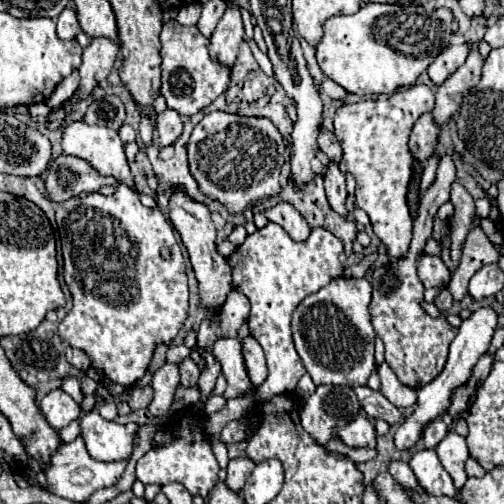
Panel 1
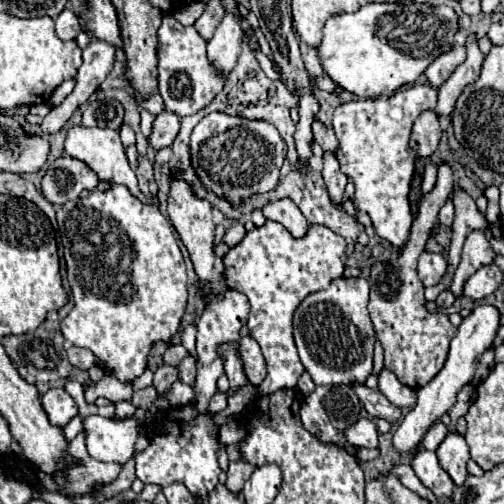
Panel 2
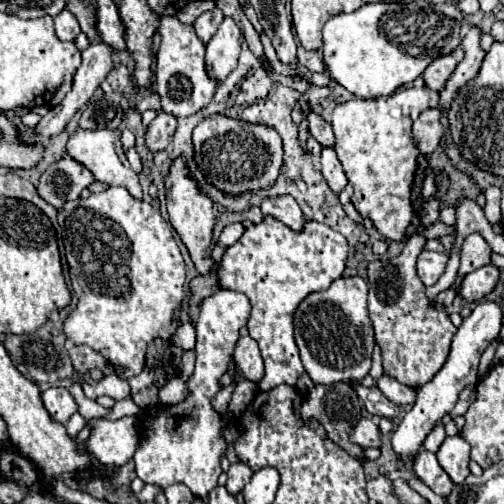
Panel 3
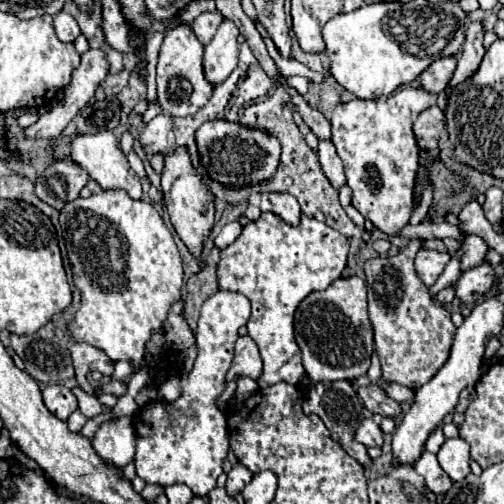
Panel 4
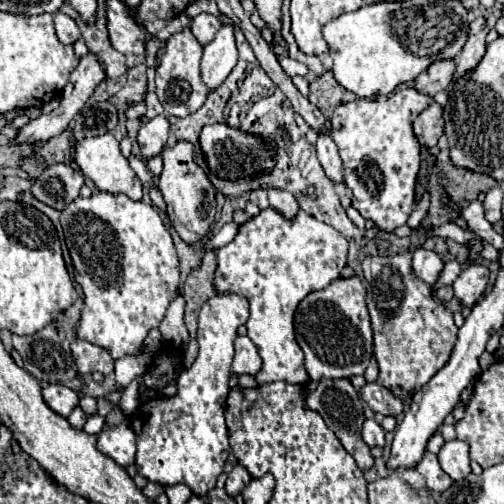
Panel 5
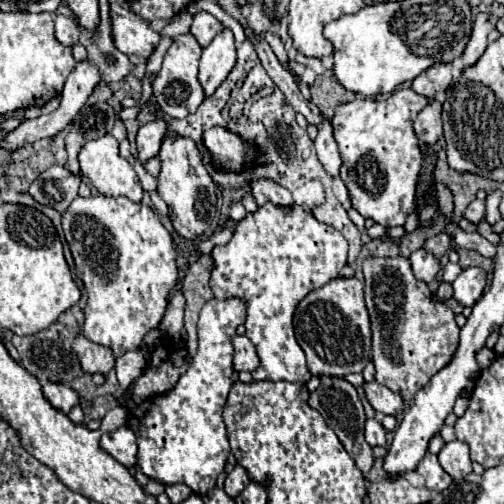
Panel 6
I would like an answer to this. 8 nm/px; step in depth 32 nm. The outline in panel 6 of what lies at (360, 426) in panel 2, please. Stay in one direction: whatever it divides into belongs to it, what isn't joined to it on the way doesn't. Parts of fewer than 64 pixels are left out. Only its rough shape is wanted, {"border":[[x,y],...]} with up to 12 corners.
{"border":[[366,420],[364,438],[370,446],[386,446],[386,430]]}

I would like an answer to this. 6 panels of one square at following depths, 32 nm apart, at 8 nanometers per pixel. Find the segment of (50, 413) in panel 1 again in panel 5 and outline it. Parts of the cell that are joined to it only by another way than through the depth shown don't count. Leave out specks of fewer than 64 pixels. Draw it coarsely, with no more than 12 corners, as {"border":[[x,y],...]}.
{"border":[[64,384],[44,386],[48,408],[68,418],[78,406],[76,392]]}

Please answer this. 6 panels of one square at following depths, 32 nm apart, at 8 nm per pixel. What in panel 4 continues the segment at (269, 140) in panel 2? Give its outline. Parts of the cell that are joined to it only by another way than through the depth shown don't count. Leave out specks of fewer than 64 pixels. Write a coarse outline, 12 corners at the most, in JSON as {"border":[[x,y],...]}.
{"border":[[230,120],[196,130],[200,166],[226,188],[272,180],[276,134]]}

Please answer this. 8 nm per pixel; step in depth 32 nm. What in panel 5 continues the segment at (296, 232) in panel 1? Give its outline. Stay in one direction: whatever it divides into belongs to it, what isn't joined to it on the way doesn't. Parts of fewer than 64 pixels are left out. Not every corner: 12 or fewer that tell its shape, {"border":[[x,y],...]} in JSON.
{"border":[[262,190],[260,210],[274,208],[288,220],[300,206],[286,190]]}

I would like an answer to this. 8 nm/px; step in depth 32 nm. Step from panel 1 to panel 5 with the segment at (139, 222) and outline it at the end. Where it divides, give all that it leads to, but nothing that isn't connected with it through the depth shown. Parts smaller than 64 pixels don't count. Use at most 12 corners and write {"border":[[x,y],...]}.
{"border":[[126,194],[60,214],[84,292],[76,338],[140,356],[180,294],[158,210]]}

